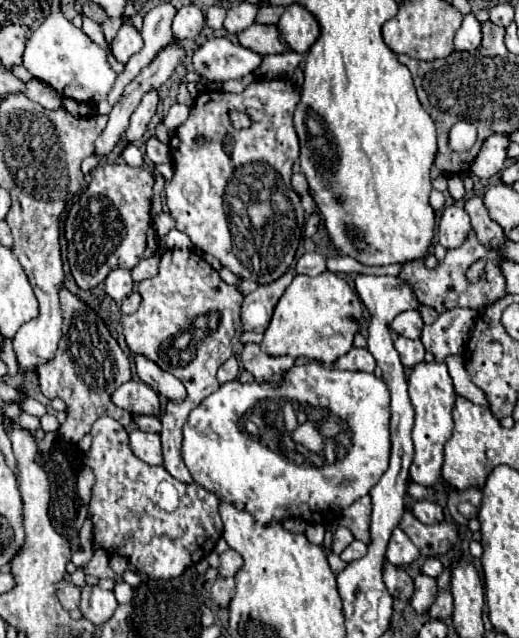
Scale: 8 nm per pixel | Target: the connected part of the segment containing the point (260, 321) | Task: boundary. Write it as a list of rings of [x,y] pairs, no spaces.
[[[289,269],[275,283],[267,285],[267,287],[259,285],[253,293],[249,293],[245,297],[245,303],[243,303],[243,309],[241,309],[241,321],[243,321],[243,329],[245,331],[263,333],[267,329],[277,301],[281,299],[283,291],[287,289],[287,285],[293,281],[295,275],[297,275],[295,269]]]

